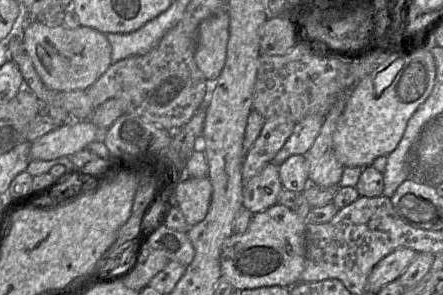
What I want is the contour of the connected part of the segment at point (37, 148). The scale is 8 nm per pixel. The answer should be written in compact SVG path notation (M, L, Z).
M88 119L61 125L32 142L30 159L48 161L71 156L86 149L93 141L103 141L103 133L106 131L101 130Z

